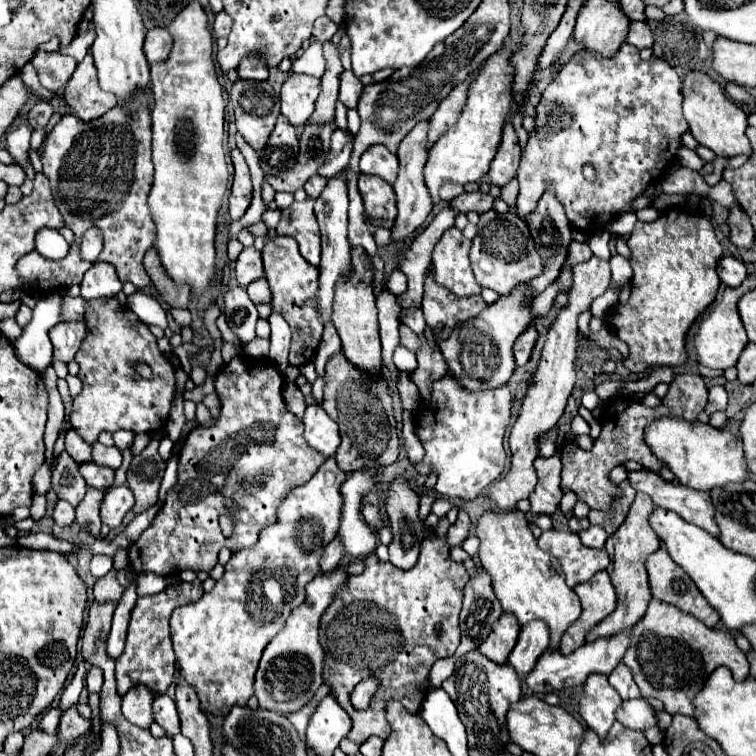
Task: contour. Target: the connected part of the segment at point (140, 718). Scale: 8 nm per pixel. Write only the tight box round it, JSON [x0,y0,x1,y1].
[123,685,153,729]

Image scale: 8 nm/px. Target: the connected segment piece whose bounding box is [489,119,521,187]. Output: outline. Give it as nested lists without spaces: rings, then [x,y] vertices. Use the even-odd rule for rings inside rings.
[[[507,119],[505,127],[503,127],[503,137],[501,137],[501,143],[499,143],[499,151],[497,151],[497,155],[491,163],[491,169],[489,169],[491,181],[499,187],[509,183],[511,177],[519,169],[519,157],[521,157],[521,149],[519,149],[519,143],[517,143],[517,133],[515,133],[511,121]]]

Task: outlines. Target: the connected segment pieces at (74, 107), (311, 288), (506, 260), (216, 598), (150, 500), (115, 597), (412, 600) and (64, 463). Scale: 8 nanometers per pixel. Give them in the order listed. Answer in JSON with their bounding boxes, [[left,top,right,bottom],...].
[[63,55,117,121],[263,237,323,367],[471,209,545,295],[171,457,345,715],[123,441,165,523],[93,569,123,603],[319,533,469,743],[53,451,87,505]]

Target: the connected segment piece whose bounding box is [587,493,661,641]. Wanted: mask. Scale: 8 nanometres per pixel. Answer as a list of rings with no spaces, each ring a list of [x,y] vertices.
[[[637,493],[633,503],[631,503],[627,519],[615,531],[615,535],[613,535],[613,539],[615,539],[615,553],[613,553],[613,561],[607,567],[607,571],[611,571],[609,577],[611,577],[611,583],[613,583],[613,587],[617,591],[619,605],[607,619],[603,619],[599,625],[595,625],[589,631],[587,641],[595,641],[597,637],[607,637],[607,635],[613,635],[613,633],[617,633],[617,631],[621,631],[625,627],[631,627],[645,615],[647,605],[651,601],[649,577],[647,577],[647,571],[645,571],[645,559],[647,559],[647,555],[655,553],[661,547],[659,535],[655,535],[655,531],[647,523],[647,519],[649,519],[653,509],[655,509],[655,505],[651,503],[651,499],[647,499],[647,495],[643,495],[643,493]]]

